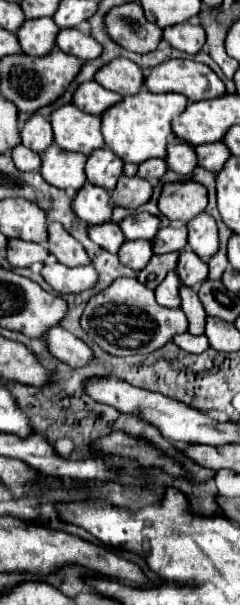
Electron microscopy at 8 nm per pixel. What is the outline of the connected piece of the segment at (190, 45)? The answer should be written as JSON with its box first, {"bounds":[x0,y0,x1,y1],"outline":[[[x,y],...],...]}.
{"bounds":[162,22,206,54],"outline":[[[182,22],[178,26],[168,26],[162,32],[162,38],[172,46],[178,48],[186,54],[196,54],[202,50],[204,42],[206,42],[206,34],[202,30],[200,24],[192,24],[192,22]]]}

